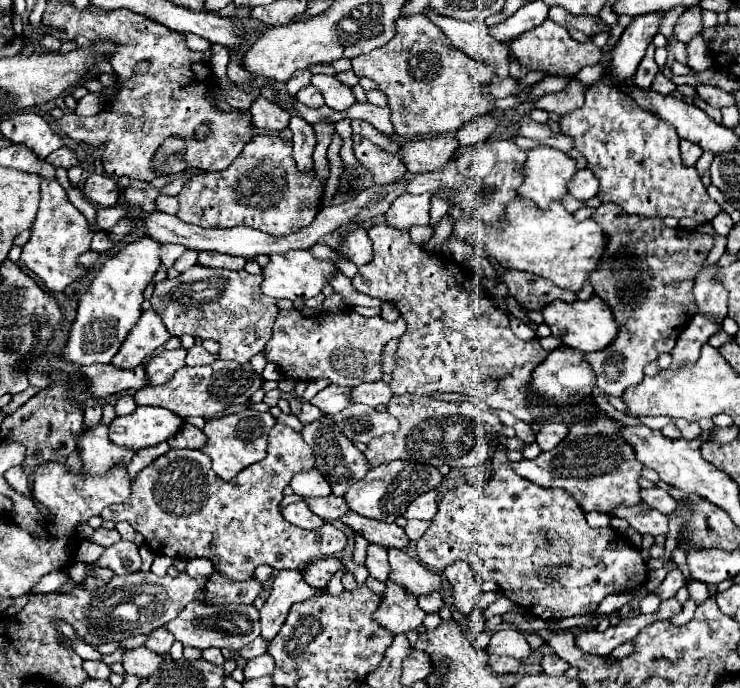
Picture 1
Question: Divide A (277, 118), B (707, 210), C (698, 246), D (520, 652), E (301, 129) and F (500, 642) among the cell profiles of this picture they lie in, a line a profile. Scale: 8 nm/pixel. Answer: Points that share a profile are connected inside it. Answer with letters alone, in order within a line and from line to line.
A
B
C
D F
E

